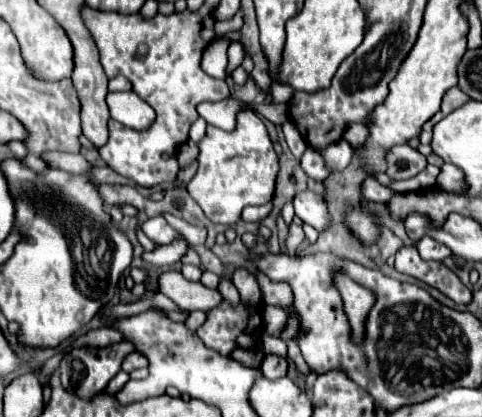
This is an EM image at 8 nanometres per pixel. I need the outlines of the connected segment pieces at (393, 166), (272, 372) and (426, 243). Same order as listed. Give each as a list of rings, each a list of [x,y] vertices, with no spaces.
[[[407,144],[393,146],[387,154],[387,174],[395,180],[405,180],[419,174],[427,166],[425,156]]]
[[[267,354],[265,360],[261,362],[261,372],[267,380],[277,380],[277,378],[283,378],[287,374],[287,366],[289,366],[289,362],[285,358]]]
[[[423,238],[415,244],[415,248],[419,250],[423,260],[445,260],[447,256],[451,256],[451,250],[447,250],[447,246],[435,242],[433,238]]]

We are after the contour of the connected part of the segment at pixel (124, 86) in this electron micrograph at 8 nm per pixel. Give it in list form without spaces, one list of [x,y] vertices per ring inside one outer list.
[[[119,75],[115,78],[109,80],[108,83],[108,91],[115,92],[115,91],[128,91],[131,90],[132,86],[131,83],[122,75]]]

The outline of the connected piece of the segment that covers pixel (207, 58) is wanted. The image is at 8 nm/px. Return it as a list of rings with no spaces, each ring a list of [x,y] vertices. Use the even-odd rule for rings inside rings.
[[[219,38],[215,40],[205,52],[203,52],[203,60],[201,60],[201,68],[209,76],[217,79],[226,79],[227,76],[227,48],[229,48],[229,40]]]

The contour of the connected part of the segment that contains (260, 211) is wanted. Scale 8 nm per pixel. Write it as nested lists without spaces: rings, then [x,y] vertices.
[[[267,204],[267,206],[247,206],[247,208],[243,210],[243,220],[259,222],[259,220],[263,220],[269,212],[271,212],[271,204]]]

